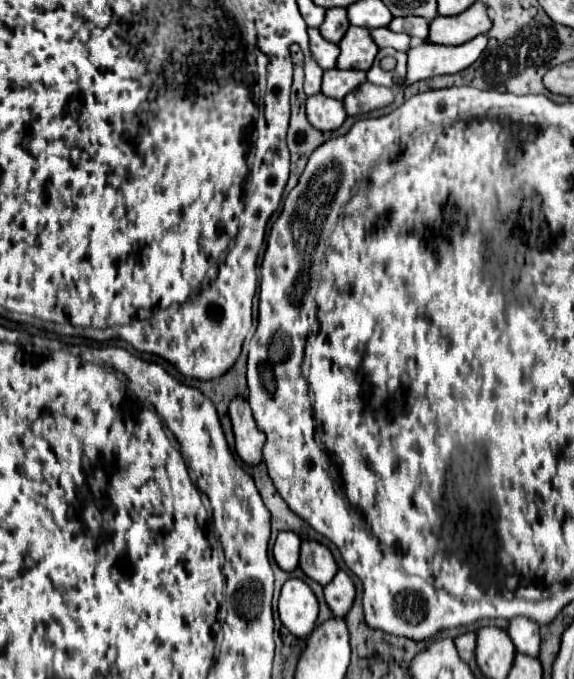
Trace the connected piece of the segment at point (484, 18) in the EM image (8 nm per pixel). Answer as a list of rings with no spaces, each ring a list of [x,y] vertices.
[[[475,1],[467,11],[455,17],[435,17],[429,25],[429,39],[433,43],[443,45],[463,45],[475,35],[487,33],[493,27],[487,5],[481,1]]]

